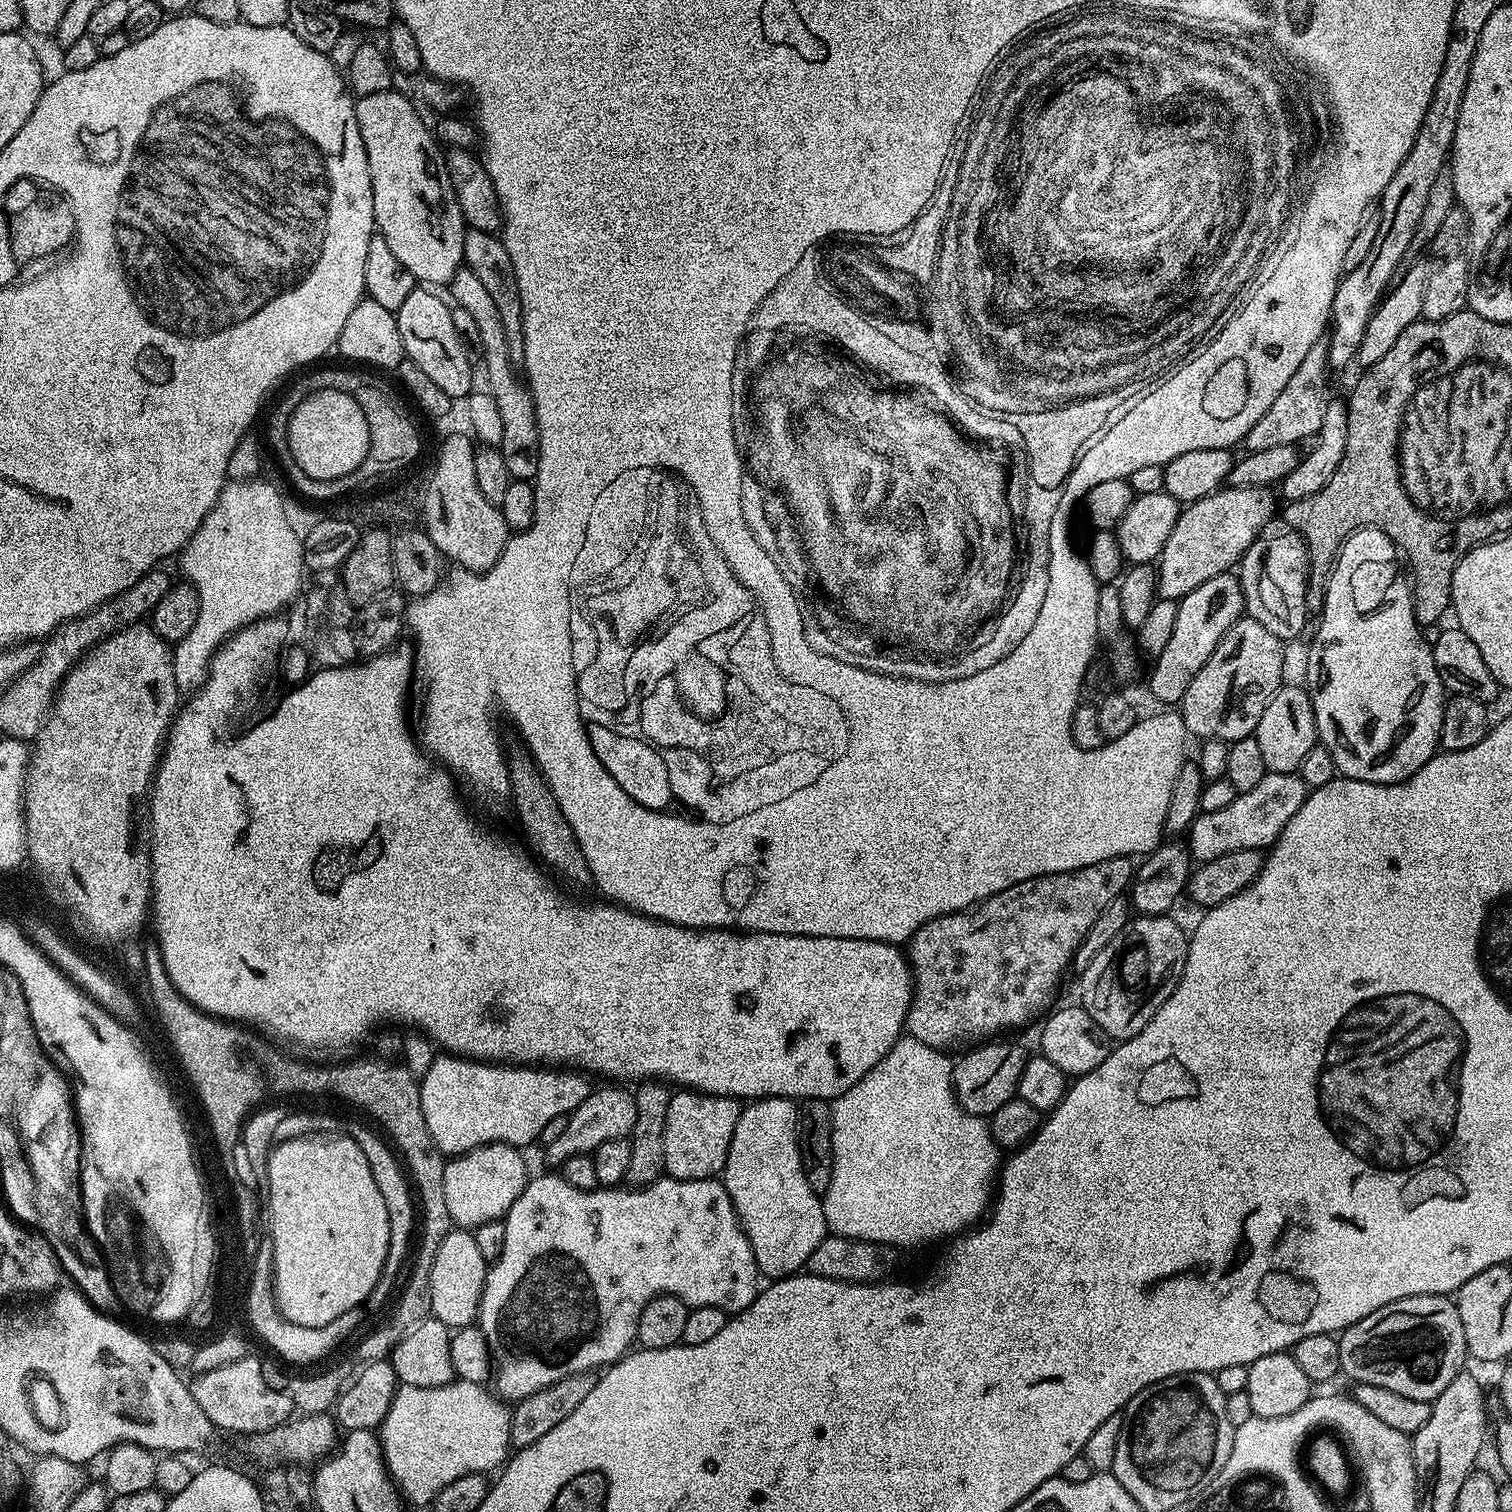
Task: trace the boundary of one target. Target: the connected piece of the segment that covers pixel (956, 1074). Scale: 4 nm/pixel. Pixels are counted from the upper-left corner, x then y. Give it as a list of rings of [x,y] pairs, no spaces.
[[[984,1042],[973,1047],[976,1048],[973,1052],[966,1053],[952,1066],[952,1089],[956,1091],[956,1100],[962,1110],[985,1118],[991,1118],[998,1106],[1006,1106],[1006,1102],[1014,1099],[1022,1070],[1029,1057],[1029,1053],[1024,1052],[1020,1044],[992,1043],[996,1042]]]

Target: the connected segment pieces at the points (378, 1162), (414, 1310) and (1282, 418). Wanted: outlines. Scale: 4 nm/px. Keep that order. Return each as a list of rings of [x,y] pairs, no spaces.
[[[352,1124],[346,1128],[346,1132],[362,1150],[362,1154],[366,1154],[366,1162],[370,1162],[370,1174],[374,1174],[374,1182],[378,1182],[378,1191],[382,1193],[382,1202],[386,1202],[386,1218],[390,1218],[390,1246],[384,1263],[384,1276],[390,1278],[403,1266],[404,1259],[409,1259],[408,1243],[412,1240],[412,1231],[415,1228],[417,1231],[418,1228],[418,1208],[414,1203],[414,1192],[397,1153],[383,1139],[380,1141],[364,1124]]]
[[[413,1257],[408,1287],[403,1290],[390,1320],[390,1332],[370,1333],[355,1348],[349,1362],[340,1363],[338,1367],[326,1371],[322,1376],[318,1374],[308,1378],[296,1376],[286,1385],[287,1394],[297,1411],[300,1411],[303,1415],[323,1415],[327,1413],[335,1405],[337,1396],[343,1391],[348,1380],[346,1375],[353,1375],[360,1369],[372,1364],[372,1362],[387,1359],[391,1355],[392,1349],[406,1333],[431,1317],[432,1304],[429,1301],[429,1284],[430,1270],[433,1269],[433,1264],[434,1260],[428,1260],[428,1264],[424,1264],[424,1260]]]
[[[1320,339],[1310,346],[1306,358],[1298,365],[1298,370],[1294,370],[1294,375],[1290,377],[1290,382],[1282,389],[1282,394],[1274,398],[1274,403],[1258,422],[1250,430],[1248,436],[1244,437],[1242,444],[1248,452],[1258,450],[1270,450],[1270,446],[1282,446],[1290,444],[1299,445],[1299,440],[1311,441],[1319,432],[1322,426],[1322,414],[1326,403],[1324,396],[1324,378],[1330,373],[1328,362],[1328,342],[1327,339]]]

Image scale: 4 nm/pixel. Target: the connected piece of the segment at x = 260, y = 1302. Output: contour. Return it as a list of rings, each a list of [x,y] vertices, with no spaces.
[[[264,1238],[259,1241],[255,1249],[256,1261],[250,1264],[250,1283],[247,1285],[246,1306],[248,1306],[248,1320],[252,1328],[285,1360],[288,1364],[316,1364],[324,1360],[360,1323],[364,1320],[363,1307],[351,1308],[346,1314],[334,1318],[326,1326],[298,1326],[294,1322],[284,1319],[280,1309],[276,1306],[276,1294],[272,1279],[272,1242]]]

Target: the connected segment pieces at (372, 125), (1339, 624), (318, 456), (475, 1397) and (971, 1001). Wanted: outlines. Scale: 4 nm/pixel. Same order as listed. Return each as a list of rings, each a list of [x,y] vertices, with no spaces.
[[[397,90],[382,94],[370,94],[355,101],[358,130],[366,150],[366,162],[370,166],[370,182],[374,194],[374,218],[378,234],[386,238],[386,246],[410,270],[417,281],[428,286],[447,285],[456,276],[456,271],[464,264],[464,215],[458,206],[450,174],[445,167],[446,160],[440,151],[441,145],[433,129],[424,125],[416,108]]]
[[[1360,528],[1340,547],[1326,586],[1324,611],[1319,613],[1320,625],[1308,648],[1308,684],[1306,691],[1314,706],[1316,735],[1319,743],[1330,750],[1337,773],[1350,780],[1371,784],[1397,784],[1410,778],[1436,755],[1442,730],[1442,714],[1446,689],[1434,666],[1432,645],[1416,623],[1412,609],[1414,595],[1409,581],[1396,580],[1392,572],[1384,572],[1381,588],[1372,588],[1364,576],[1352,572],[1368,572],[1371,568],[1388,568],[1398,549],[1392,539],[1377,528]]]
[[[322,390],[307,396],[294,410],[288,420],[288,440],[294,462],[310,478],[334,480],[362,466],[370,446],[370,430],[353,393]]]
[[[459,1378],[437,1388],[419,1388],[409,1384],[397,1387],[396,1397],[390,1402],[390,1410],[378,1427],[378,1435],[380,1449],[384,1451],[384,1466],[392,1483],[409,1505],[431,1505],[442,1486],[450,1486],[450,1482],[466,1474],[491,1473],[491,1468],[499,1469],[509,1459],[512,1413],[505,1401],[497,1398],[489,1389],[488,1393],[486,1389],[484,1384]]]
[[[1115,856],[1102,862],[1094,862],[1094,866],[1082,866],[1078,870],[1039,876],[1038,878],[1030,878],[1026,882],[1018,882],[1014,886],[994,894],[989,900],[980,901],[978,906],[973,906],[963,912],[939,916],[930,922],[926,922],[906,944],[906,959],[914,977],[912,1004],[908,1007],[908,1019],[906,1021],[907,1035],[931,1048],[948,1050],[951,1044],[960,1044],[963,1040],[980,1042],[985,1038],[995,1037],[992,1036],[995,1032],[1004,1032],[1007,1028],[1020,1028],[1027,1020],[1034,1019],[1047,1006],[1048,999],[1051,998],[1052,991],[1055,990],[1056,983],[1060,980],[1060,972],[1066,971],[1068,964],[1070,968],[1077,950],[1084,943],[1086,934],[1094,926],[1094,922],[1100,917],[1102,910],[1106,910],[1106,906],[1110,906],[1110,902],[1121,899],[1133,879],[1133,861],[1127,856]]]

